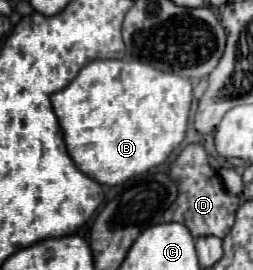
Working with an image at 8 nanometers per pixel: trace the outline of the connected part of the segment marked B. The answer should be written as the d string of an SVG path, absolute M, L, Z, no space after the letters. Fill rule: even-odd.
M98 59L80 69L74 81L52 95L76 167L102 185L120 185L164 163L184 141L192 107L192 81L140 61Z

